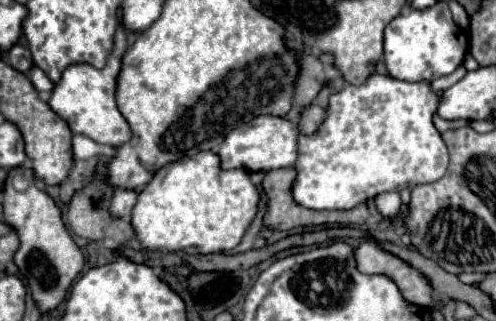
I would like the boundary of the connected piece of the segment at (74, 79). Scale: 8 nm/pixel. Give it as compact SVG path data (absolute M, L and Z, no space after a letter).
M117 27L115 39L113 39L113 49L111 55L107 57L107 63L103 69L95 69L87 63L77 63L69 65L59 83L53 85L49 107L67 121L69 129L77 135L85 135L93 139L95 143L119 147L131 139L131 129L125 121L125 117L119 113L115 105L115 87L117 87L117 75L121 69L121 57L127 49L127 39L125 39L125 29Z

